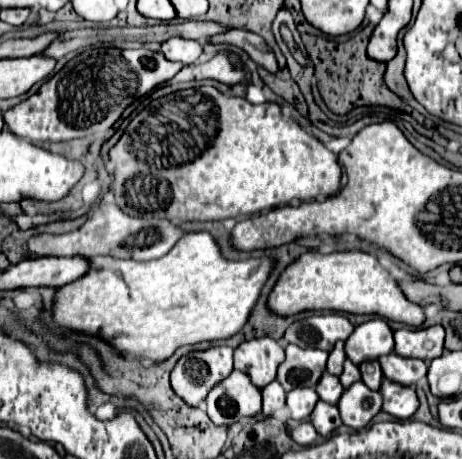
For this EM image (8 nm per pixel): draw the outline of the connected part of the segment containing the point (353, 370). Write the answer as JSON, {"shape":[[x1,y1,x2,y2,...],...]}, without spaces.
{"shape":[[345,360,345,370,343,370,343,374,339,376,339,380,341,380,343,388,349,388,353,382,361,380,361,372,359,372,359,368,357,368,351,360]]}

